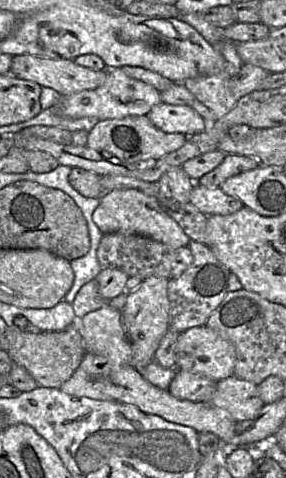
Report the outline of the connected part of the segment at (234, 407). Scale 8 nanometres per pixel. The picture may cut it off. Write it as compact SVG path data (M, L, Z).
M233 375L217 382L211 403L227 410L236 422L256 417L265 405L257 385Z

